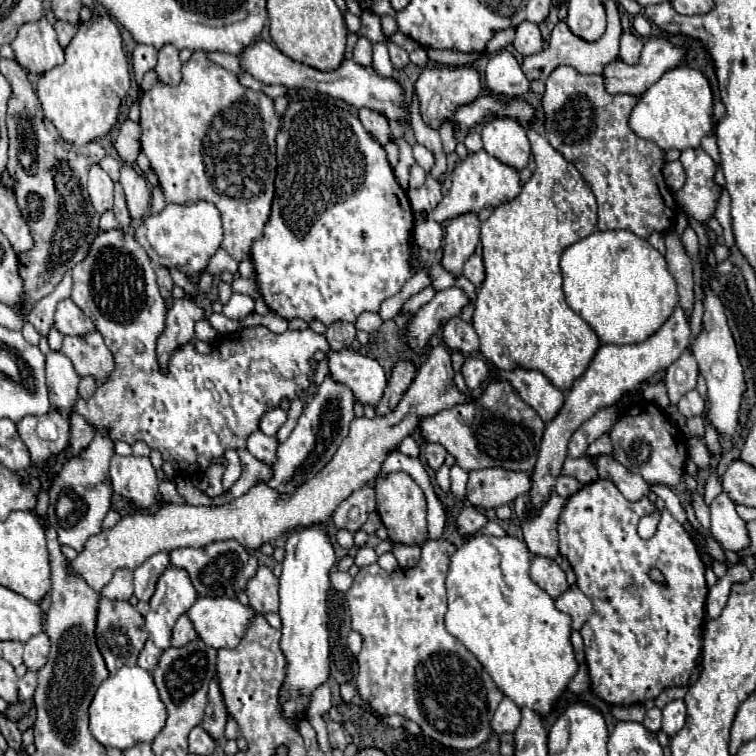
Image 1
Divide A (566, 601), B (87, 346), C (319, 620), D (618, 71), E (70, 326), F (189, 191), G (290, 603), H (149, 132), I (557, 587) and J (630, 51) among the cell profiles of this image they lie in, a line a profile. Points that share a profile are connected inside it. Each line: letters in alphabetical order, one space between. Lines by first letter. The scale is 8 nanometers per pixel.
A
B
C G
D
E
F H
I
J

